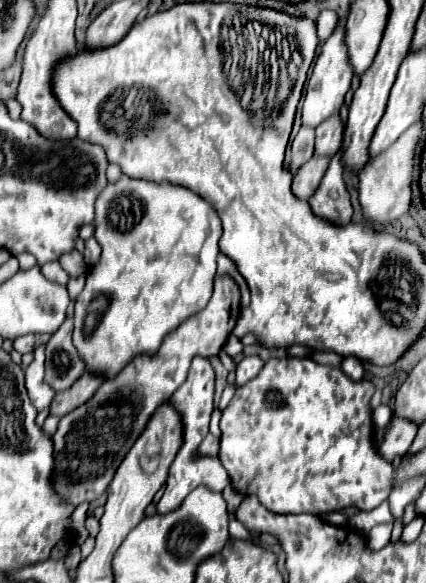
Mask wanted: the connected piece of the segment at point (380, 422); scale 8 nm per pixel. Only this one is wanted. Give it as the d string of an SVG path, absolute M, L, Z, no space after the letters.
M380 404L374 410L374 426L376 426L376 430L384 430L384 426L388 424L390 418L392 418L392 408L388 404Z

